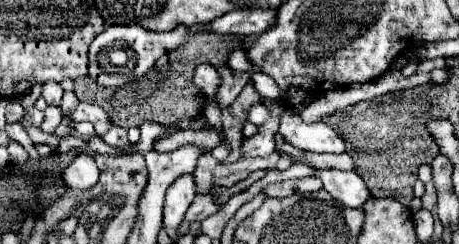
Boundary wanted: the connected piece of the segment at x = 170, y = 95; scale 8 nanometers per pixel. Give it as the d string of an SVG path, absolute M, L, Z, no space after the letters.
M200 31L200 33L194 33L176 51L170 53L170 63L164 65L162 71L150 69L138 81L130 81L122 87L102 87L92 77L86 75L86 77L76 79L74 93L78 95L80 101L100 105L108 113L110 121L124 129L140 127L146 121L166 125L166 123L178 123L182 119L196 119L202 115L202 101L198 101L200 89L192 81L196 65L200 63L210 63L214 67L226 65L232 51L238 51L238 49L246 51L248 45L250 45L248 37L240 37L240 35L228 37L228 35L218 35L214 31Z

